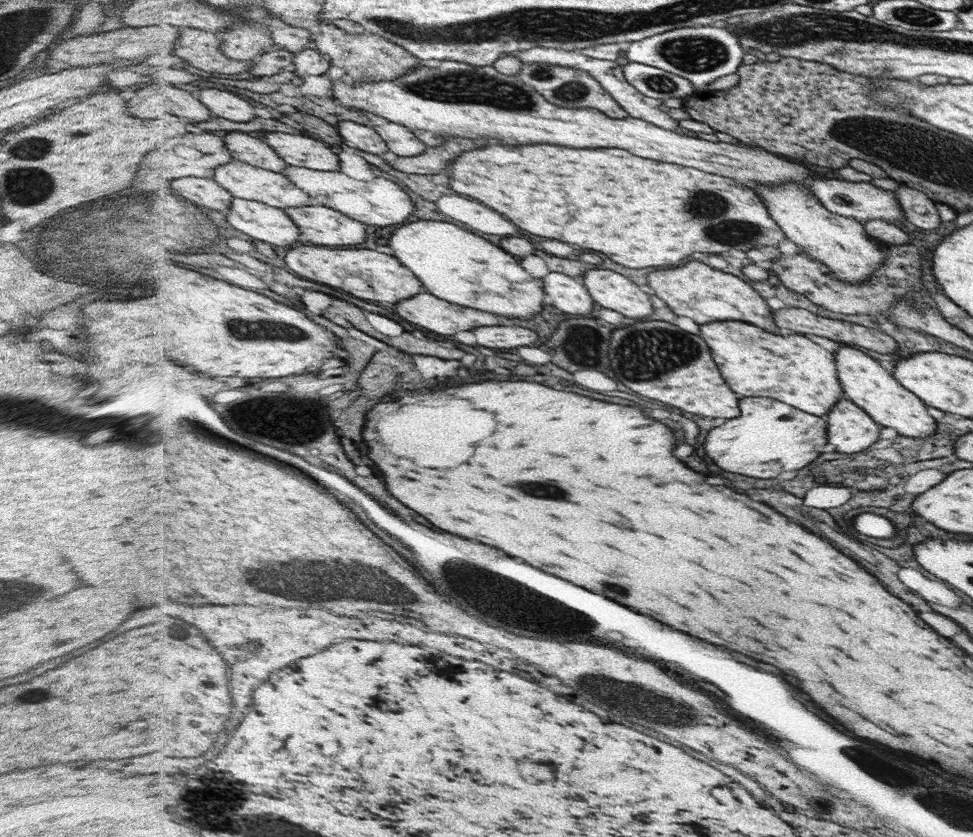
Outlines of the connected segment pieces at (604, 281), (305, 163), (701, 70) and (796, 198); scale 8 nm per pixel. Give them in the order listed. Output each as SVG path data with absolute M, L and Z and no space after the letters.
M588 270L584 284L594 292L602 308L616 310L628 318L646 318L652 314L652 302L632 280L612 270Z
M270 132L266 141L292 166L311 168L328 172L338 172L342 168L340 155L335 148L324 144L312 135Z
M706 25L700 27L677 28L673 31L631 42L623 52L628 62L639 62L665 69L676 76L686 77L694 86L696 92L708 90L707 86L717 78L734 74L742 64L745 54L743 46L737 39L736 33L728 27Z
M782 184L782 186L776 186L776 188L760 186L758 190L754 191L758 192L758 196L762 196L761 199L765 201L770 216L777 221L778 226L783 230L788 240L791 240L798 246L798 252L802 254L809 253L809 256L816 257L839 280L845 280L848 284L864 282L873 275L874 271L885 263L887 254L879 248L878 242L871 238L869 233L865 231L865 225L862 222L858 222L855 218L838 216L838 214L830 212L821 203L821 200L810 196L813 192L809 190L809 186L808 188L804 188L804 184L802 186L798 186L798 184Z

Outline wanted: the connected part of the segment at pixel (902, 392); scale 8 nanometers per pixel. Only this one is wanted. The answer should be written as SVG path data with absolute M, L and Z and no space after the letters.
M841 345L834 356L838 377L844 387L844 398L854 400L860 408L866 408L865 411L882 427L894 428L899 435L914 438L927 437L936 432L936 420L926 408L925 401L898 382L874 357L861 348L848 345Z

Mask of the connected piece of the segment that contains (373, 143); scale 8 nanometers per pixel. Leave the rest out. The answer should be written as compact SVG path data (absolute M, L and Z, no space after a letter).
M344 121L339 124L340 134L351 147L357 147L361 151L372 154L384 154L391 150L386 139L375 129L354 121Z

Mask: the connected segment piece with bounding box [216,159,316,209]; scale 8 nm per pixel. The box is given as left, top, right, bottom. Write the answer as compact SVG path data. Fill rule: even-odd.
M238 159L235 160L236 162L220 166L218 172L216 172L216 180L230 189L230 192L234 193L235 198L256 200L282 209L316 206L314 204L315 197L310 196L308 192L300 188L285 172L277 173Z

